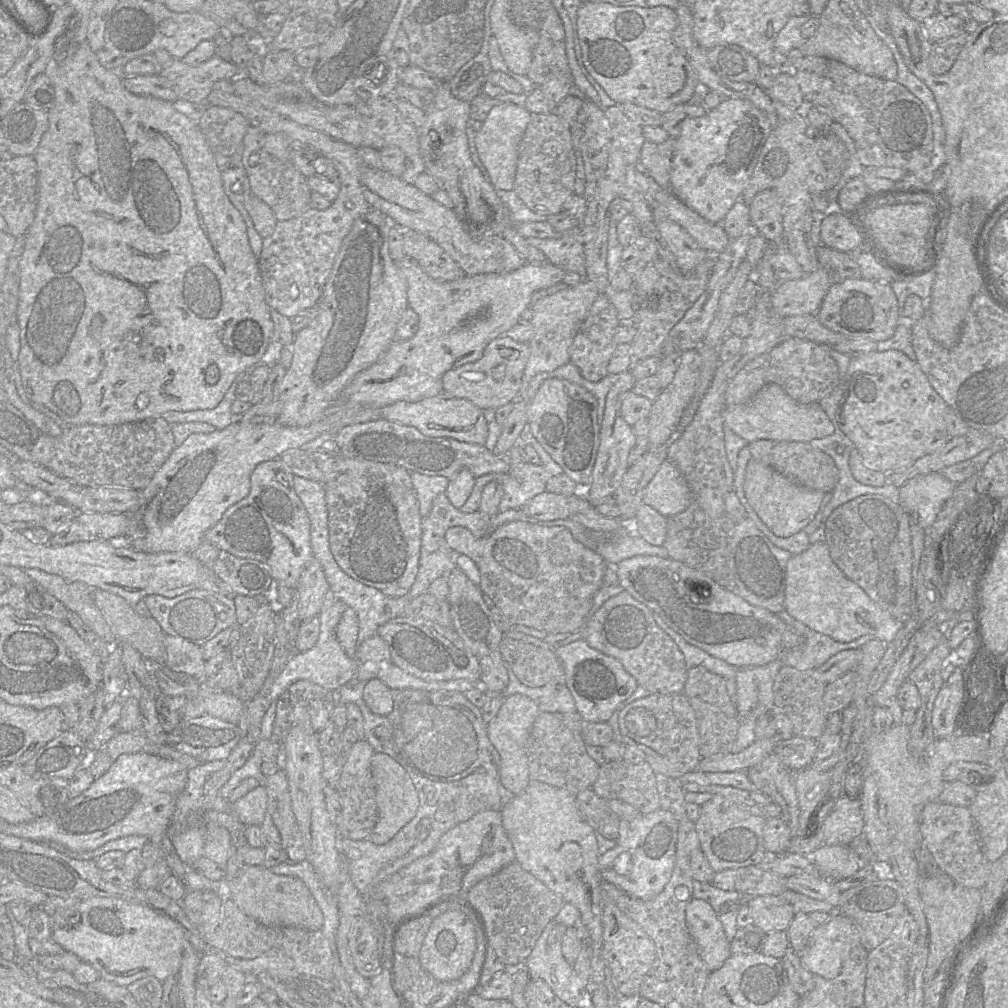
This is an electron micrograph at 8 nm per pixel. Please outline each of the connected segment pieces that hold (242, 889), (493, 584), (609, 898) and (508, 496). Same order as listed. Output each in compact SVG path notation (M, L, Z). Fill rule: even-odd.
M245 865L242 871L228 881L229 897L238 908L254 921L266 926L300 927L307 930L319 930L324 923L323 913L306 884L298 877L273 873L264 865Z
M512 521L493 528L488 534L482 537L475 537L473 533L465 527L454 526L446 531L445 540L455 552L466 555L475 562L480 572L480 581L478 585L485 597L487 597L493 603L498 612L505 617L508 629L515 625L523 625L545 631L548 634L572 634L578 631L585 625L586 620L590 616L593 599L604 584L604 577L608 568L607 562L599 553L578 541L568 528L562 526L544 527L527 522Z
M690 856L676 857L672 876L664 890L651 900L641 900L622 891L615 885L603 881L602 897L606 903L615 903L629 918L635 921L653 939L657 959L669 968L668 983L674 1000L681 1007L701 1004L710 971L700 956L698 946L691 936L686 923L686 908L694 898L694 879L690 868Z
M528 424L523 430L518 443L531 445L540 457L540 463L526 462L511 465L506 473L488 474L487 480L482 483L479 499L477 499L477 510L479 510L482 491L491 481L497 481L503 486L503 496L499 503L499 510L506 511L522 508L532 498L545 492L546 483L550 478L563 474L561 466L543 450L544 448L532 435Z

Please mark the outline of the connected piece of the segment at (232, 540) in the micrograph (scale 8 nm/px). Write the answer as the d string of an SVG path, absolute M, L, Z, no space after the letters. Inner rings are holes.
M280 458L259 463L250 477L249 494L232 505L220 521L207 530L204 541L233 556L265 564L274 580L295 589L314 555L309 516L294 490L293 478Z

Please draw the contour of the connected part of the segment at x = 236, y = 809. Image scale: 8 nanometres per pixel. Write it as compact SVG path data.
M258 786L230 805L237 818L246 826L260 825L267 810L267 791Z

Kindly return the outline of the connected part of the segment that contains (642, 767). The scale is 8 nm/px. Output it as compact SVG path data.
M606 761L600 765L598 777L591 788L600 797L622 800L640 813L661 808L656 774L647 762Z

